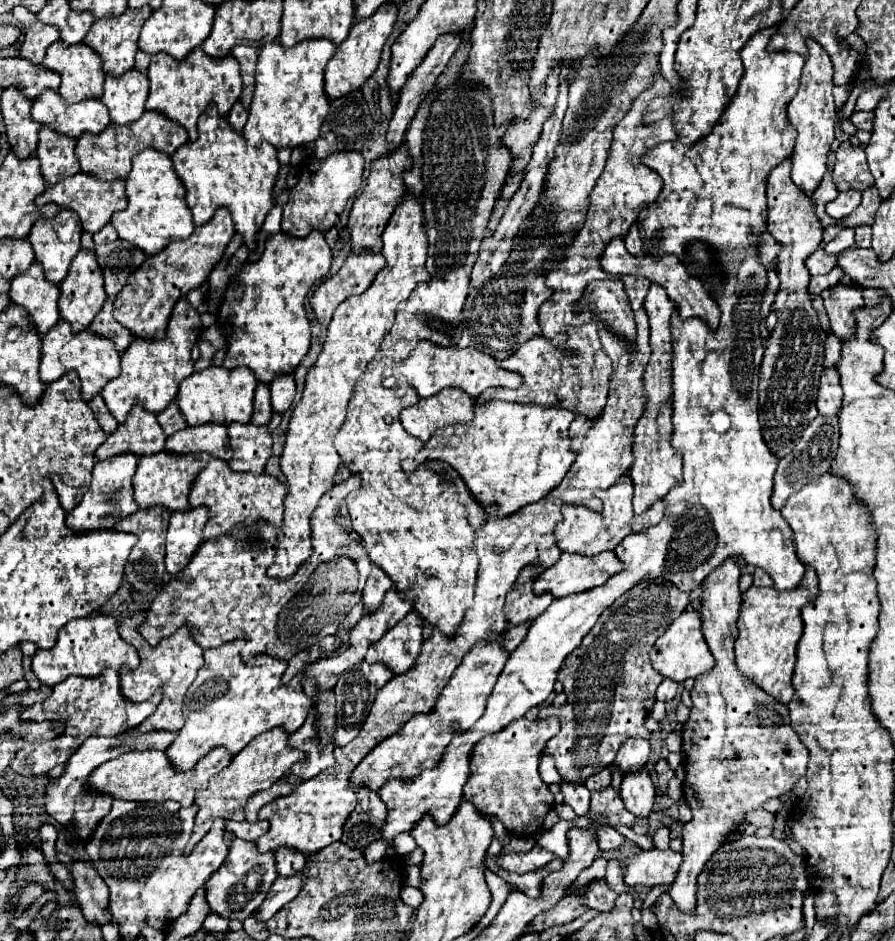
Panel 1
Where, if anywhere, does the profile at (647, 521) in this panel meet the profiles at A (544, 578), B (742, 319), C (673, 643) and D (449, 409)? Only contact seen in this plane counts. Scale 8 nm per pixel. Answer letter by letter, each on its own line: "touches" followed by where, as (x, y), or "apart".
A: touches (584, 554)
B: touches (646, 528)
C: apart
D: apart

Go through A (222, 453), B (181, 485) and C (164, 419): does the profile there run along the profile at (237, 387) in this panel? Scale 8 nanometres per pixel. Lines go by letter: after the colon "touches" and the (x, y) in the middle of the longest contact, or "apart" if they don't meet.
A: touches (206, 424)
B: apart
C: touches (181, 413)

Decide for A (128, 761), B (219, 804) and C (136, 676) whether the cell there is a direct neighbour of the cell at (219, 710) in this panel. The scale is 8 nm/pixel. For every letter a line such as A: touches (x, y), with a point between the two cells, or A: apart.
A: touches (198, 762)
B: touches (258, 734)
C: touches (187, 689)

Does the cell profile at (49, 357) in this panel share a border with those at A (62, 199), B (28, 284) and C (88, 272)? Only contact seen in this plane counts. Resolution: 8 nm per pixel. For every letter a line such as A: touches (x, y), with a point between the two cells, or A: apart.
A: apart
B: touches (51, 329)
C: touches (71, 329)

